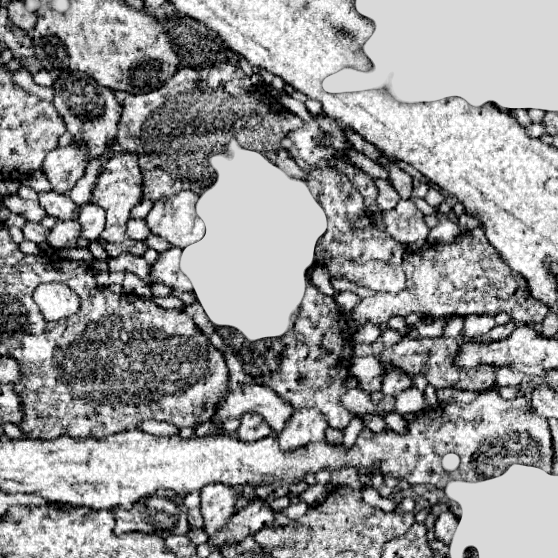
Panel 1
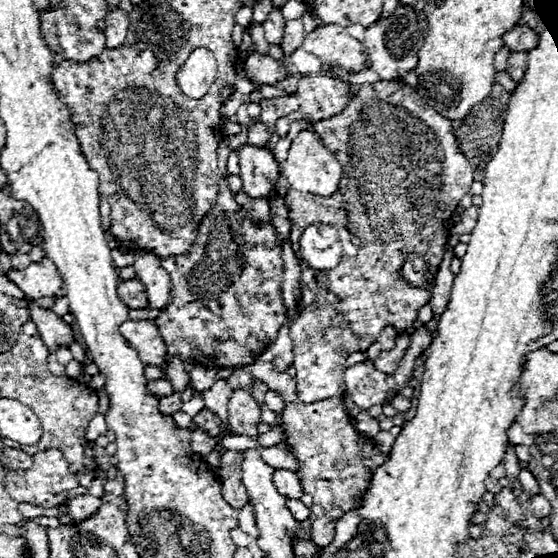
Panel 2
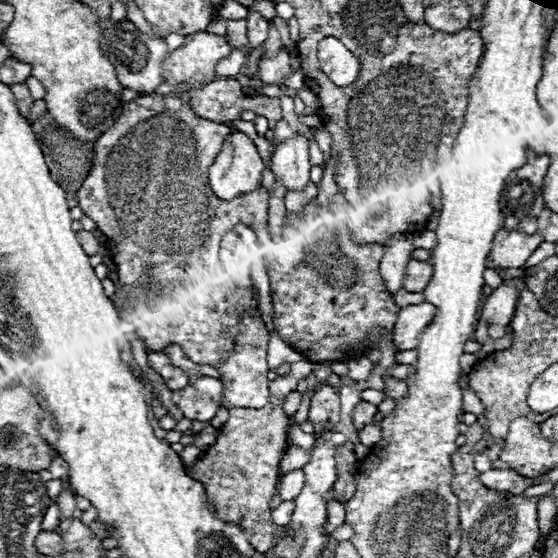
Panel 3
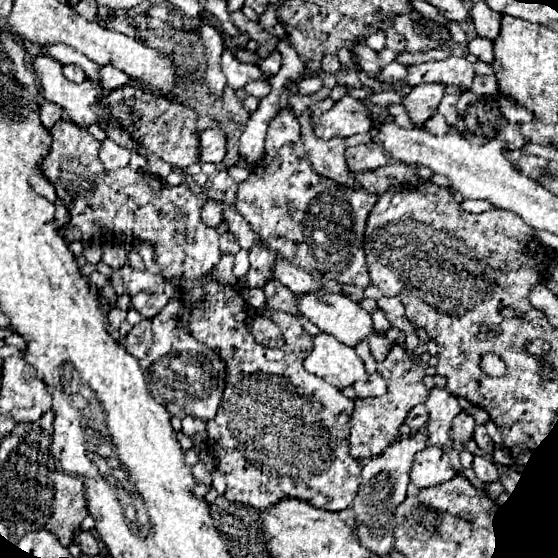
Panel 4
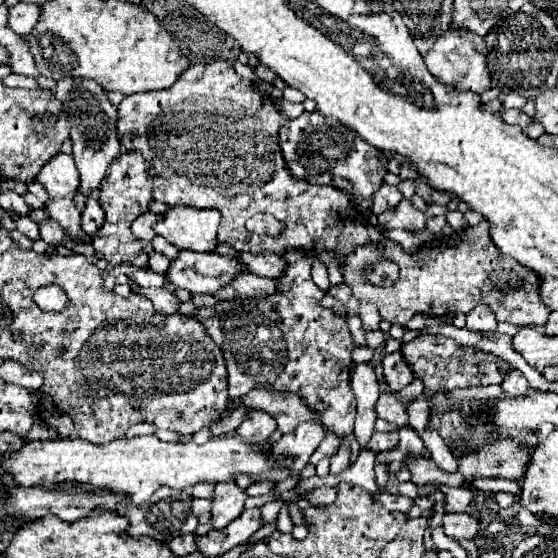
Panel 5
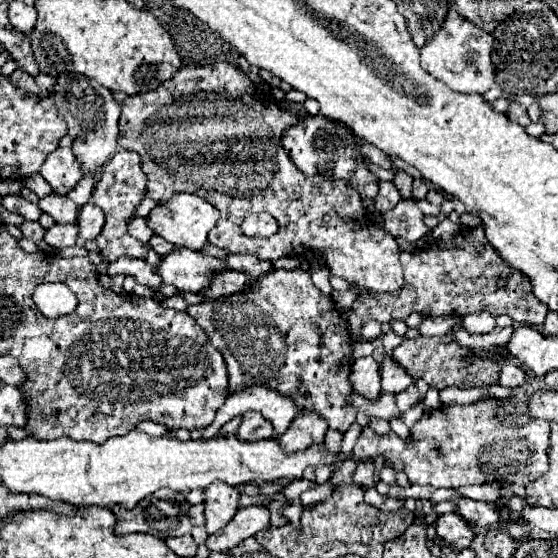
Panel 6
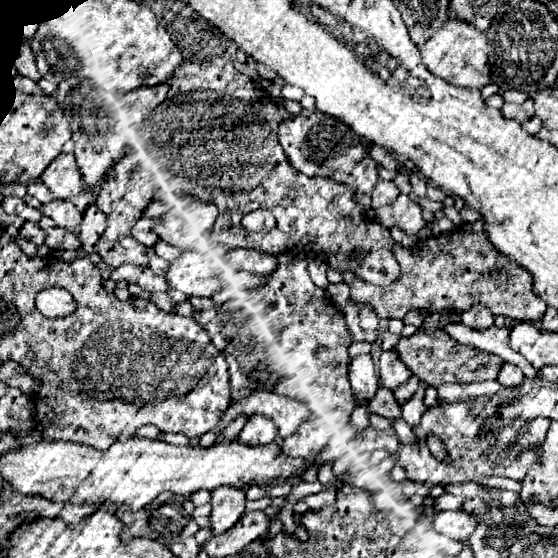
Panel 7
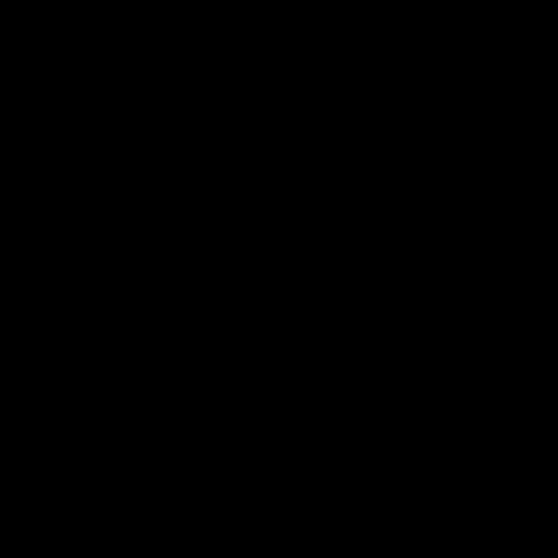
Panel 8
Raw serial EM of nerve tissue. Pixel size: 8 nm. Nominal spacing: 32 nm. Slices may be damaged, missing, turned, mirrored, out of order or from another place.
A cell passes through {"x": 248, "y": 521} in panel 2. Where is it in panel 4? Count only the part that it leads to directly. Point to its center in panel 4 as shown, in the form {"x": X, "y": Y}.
{"x": 112, "y": 78}

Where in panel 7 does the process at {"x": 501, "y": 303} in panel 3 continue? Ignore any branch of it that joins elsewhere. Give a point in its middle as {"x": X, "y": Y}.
{"x": 249, "y": 528}

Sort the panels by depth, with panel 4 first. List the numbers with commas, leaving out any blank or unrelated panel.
4, 5, 7, 6, 1, 2, 3

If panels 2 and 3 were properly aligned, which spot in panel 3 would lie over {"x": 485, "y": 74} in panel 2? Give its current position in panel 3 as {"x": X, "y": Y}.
{"x": 53, "y": 100}

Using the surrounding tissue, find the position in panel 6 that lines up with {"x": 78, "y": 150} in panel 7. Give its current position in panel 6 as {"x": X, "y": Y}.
{"x": 76, "y": 146}

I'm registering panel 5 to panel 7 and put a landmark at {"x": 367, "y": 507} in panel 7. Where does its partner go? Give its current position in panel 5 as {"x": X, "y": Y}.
{"x": 364, "y": 504}

